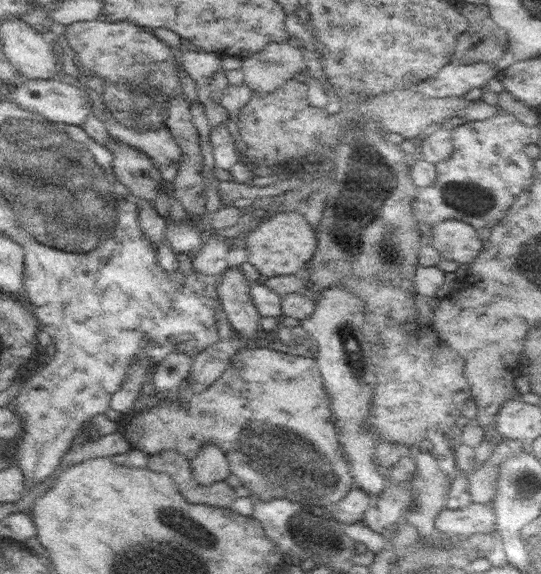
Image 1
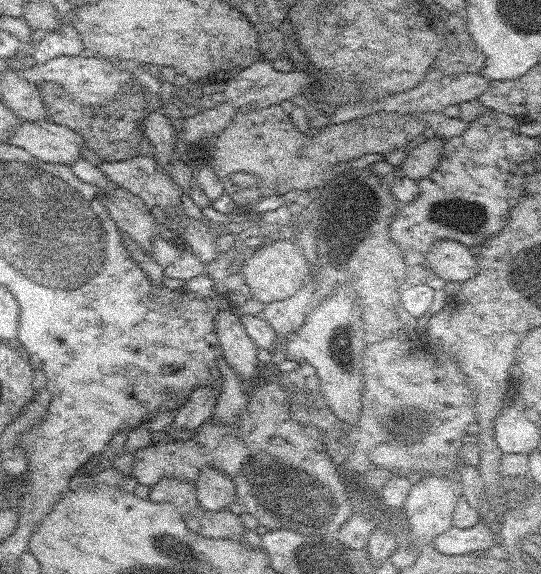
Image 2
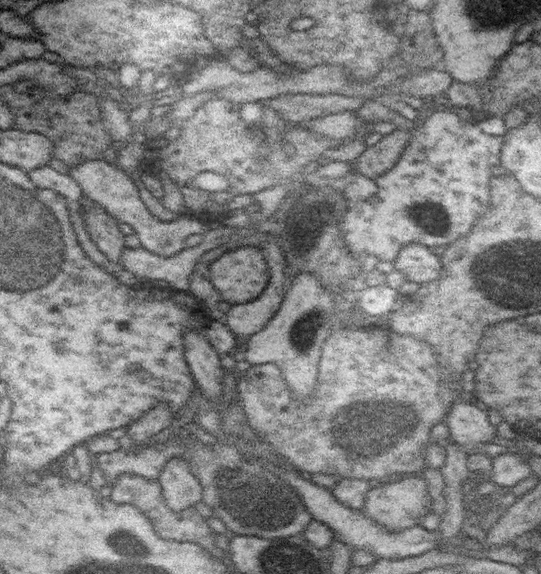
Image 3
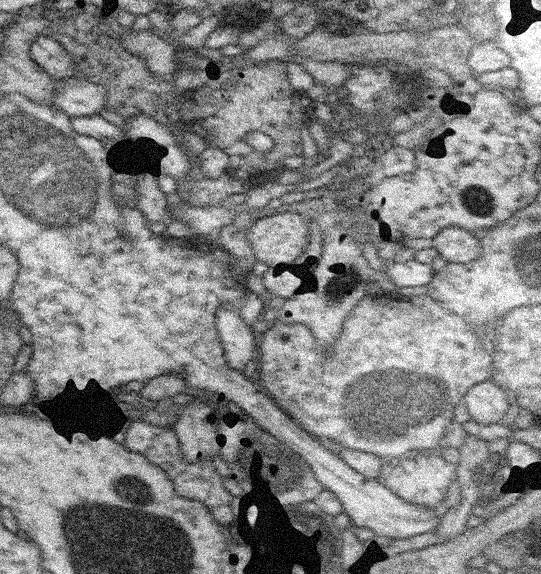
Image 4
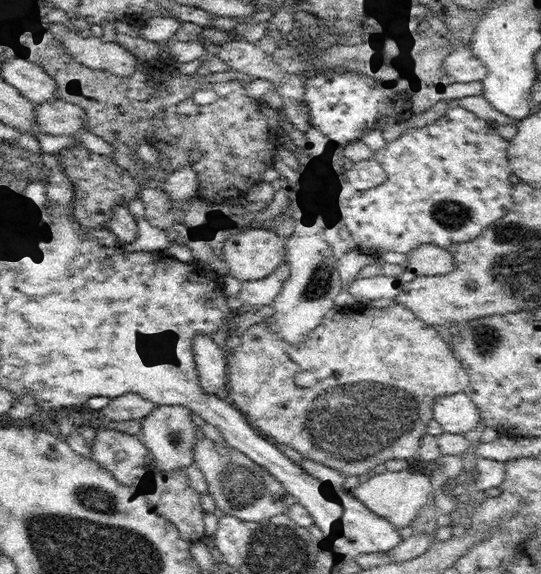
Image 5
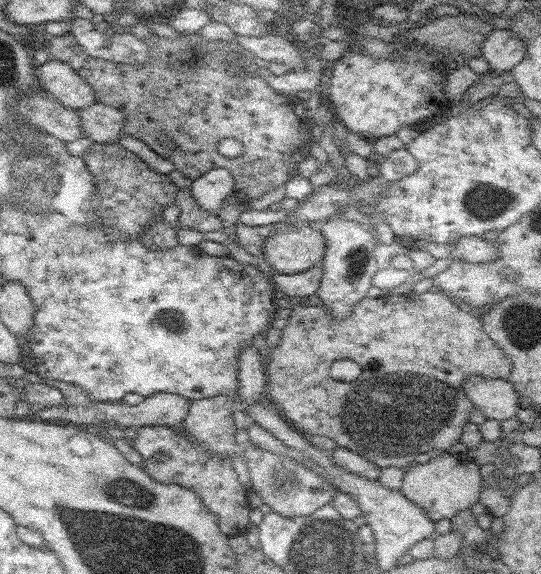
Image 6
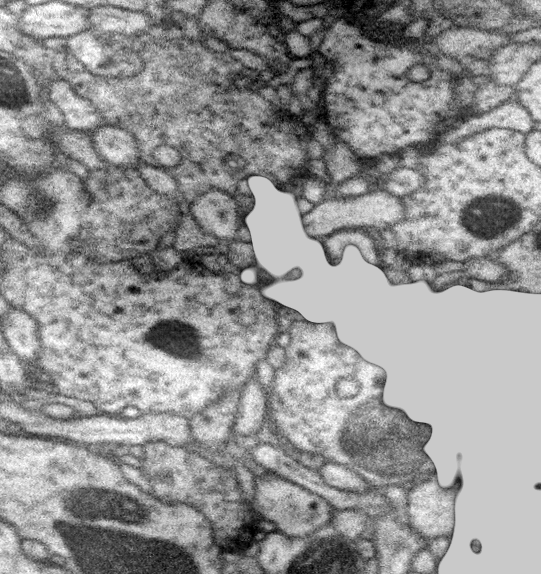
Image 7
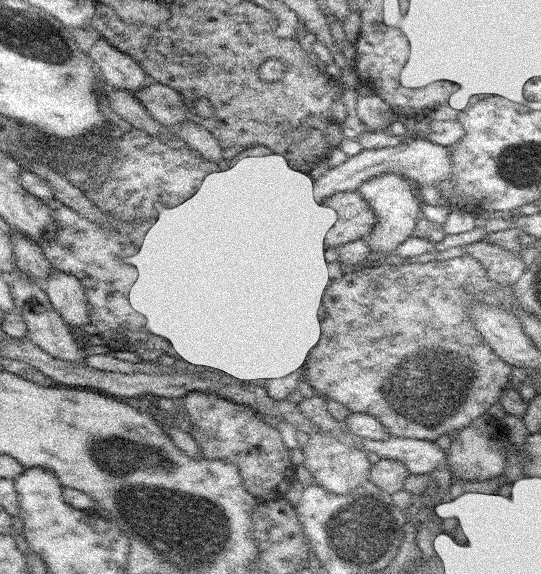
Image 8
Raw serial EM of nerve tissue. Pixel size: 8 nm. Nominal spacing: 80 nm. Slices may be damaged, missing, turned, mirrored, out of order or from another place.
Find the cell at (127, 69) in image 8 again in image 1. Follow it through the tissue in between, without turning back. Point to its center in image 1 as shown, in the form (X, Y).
(27, 50)

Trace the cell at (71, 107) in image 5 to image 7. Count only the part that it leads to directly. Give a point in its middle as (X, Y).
(116, 145)

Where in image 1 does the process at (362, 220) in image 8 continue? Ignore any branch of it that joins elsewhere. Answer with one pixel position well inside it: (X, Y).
(282, 244)

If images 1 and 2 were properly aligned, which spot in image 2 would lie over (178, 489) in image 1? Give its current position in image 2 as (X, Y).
(182, 520)

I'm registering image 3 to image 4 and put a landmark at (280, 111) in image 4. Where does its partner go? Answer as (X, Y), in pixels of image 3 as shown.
(231, 148)

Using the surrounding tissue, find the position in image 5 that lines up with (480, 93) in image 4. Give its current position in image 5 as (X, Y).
(451, 107)

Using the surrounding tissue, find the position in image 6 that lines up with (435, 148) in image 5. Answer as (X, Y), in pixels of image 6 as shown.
(469, 137)

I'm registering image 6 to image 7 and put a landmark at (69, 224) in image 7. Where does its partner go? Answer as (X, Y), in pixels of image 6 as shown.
(66, 207)

